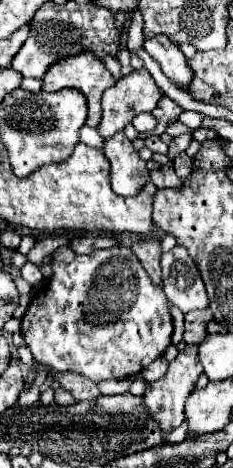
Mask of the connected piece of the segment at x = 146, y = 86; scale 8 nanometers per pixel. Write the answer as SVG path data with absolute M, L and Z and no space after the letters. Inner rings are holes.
M134 70L118 80L104 92L102 98L102 122L98 126L100 136L112 138L116 132L132 124L134 116L152 112L162 96L162 90L154 84L148 70Z

